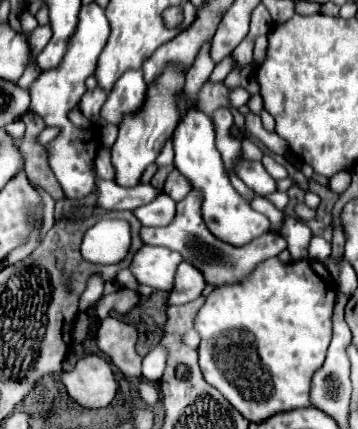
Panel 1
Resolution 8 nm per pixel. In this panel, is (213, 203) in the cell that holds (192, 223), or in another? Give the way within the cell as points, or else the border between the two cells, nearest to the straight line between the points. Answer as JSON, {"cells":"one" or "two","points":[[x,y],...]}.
{"cells":"two","points":[[192,189],[201,192],[201,213],[204,224],[218,240],[233,244],[234,246],[243,246],[256,238]]}

